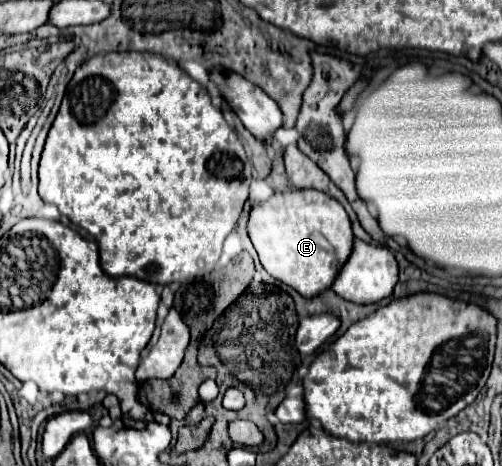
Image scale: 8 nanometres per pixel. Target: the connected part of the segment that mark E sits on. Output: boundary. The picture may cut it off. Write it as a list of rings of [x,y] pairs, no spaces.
[[[317,189],[275,191],[265,201],[253,201],[247,229],[265,271],[303,297],[315,297],[329,289],[339,265],[351,253],[353,231],[347,211],[337,199]]]

